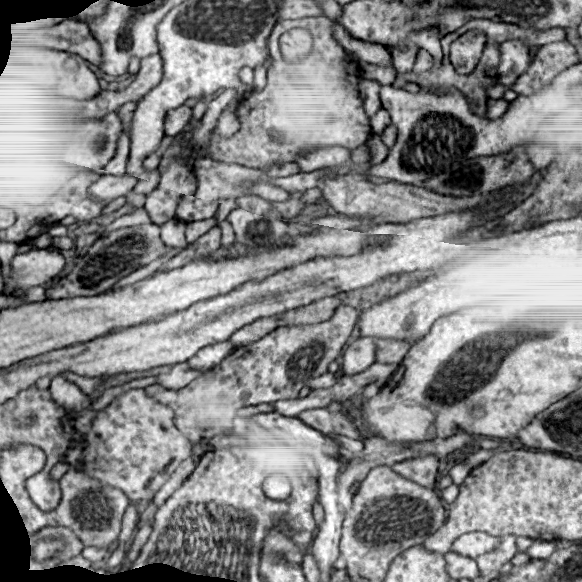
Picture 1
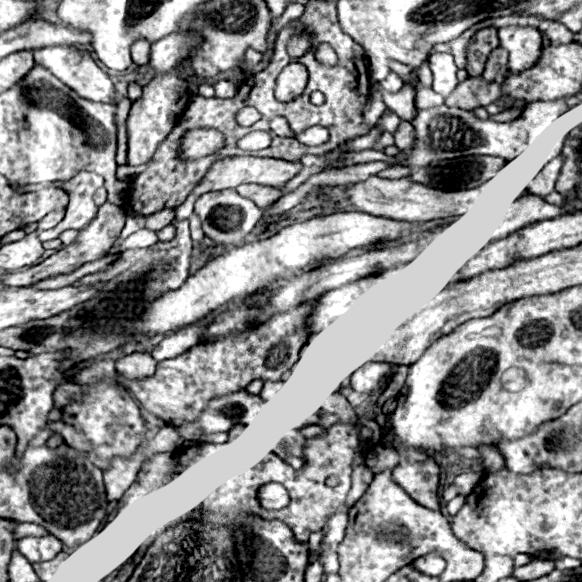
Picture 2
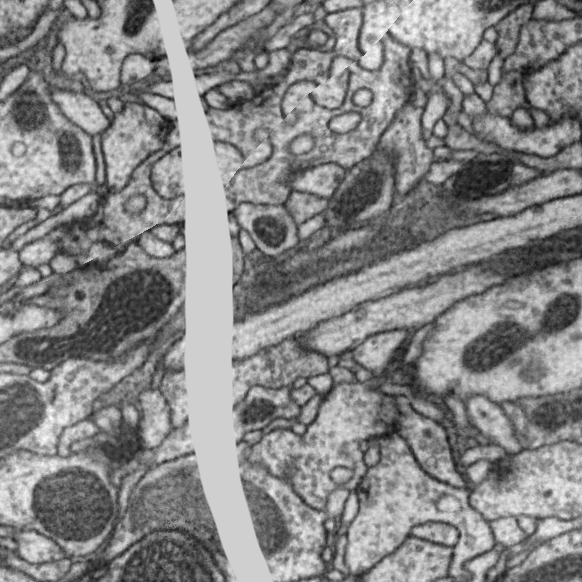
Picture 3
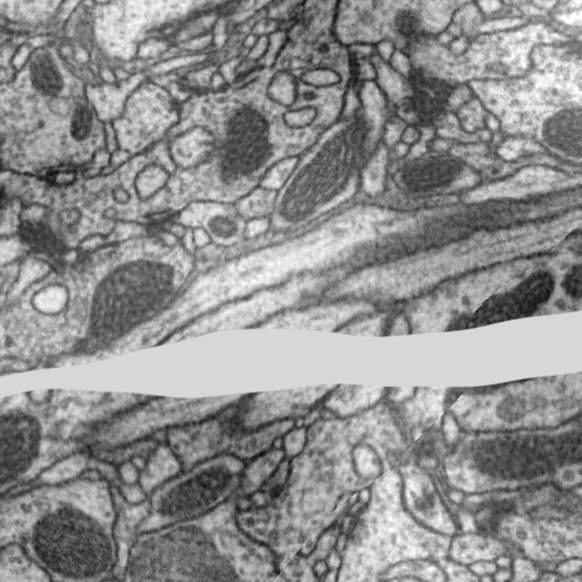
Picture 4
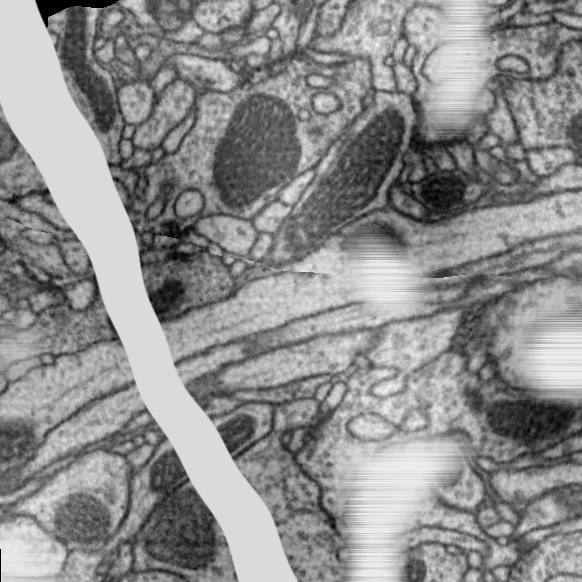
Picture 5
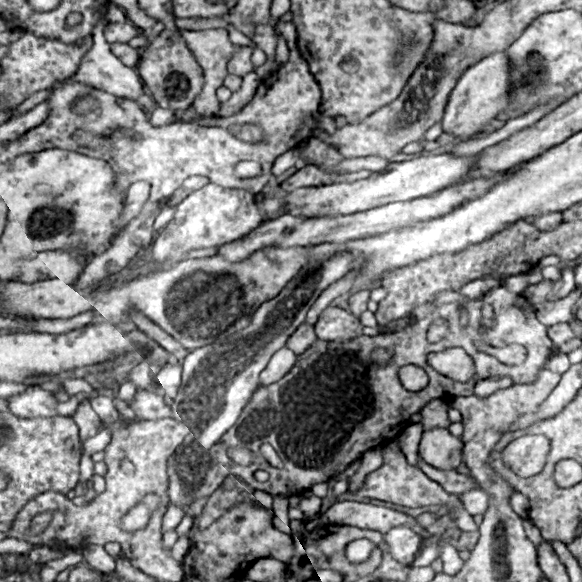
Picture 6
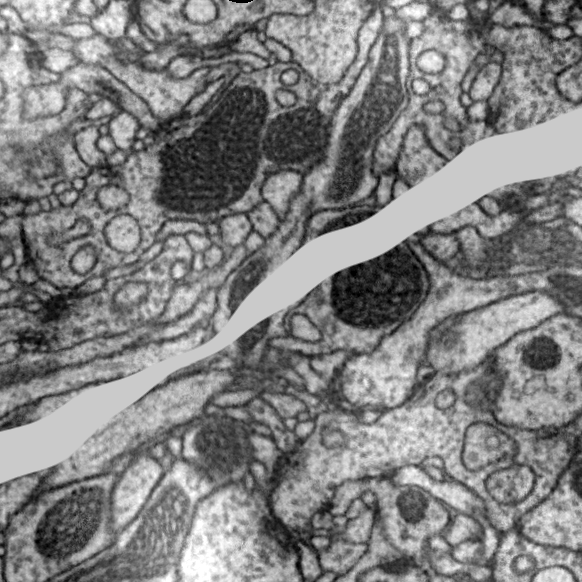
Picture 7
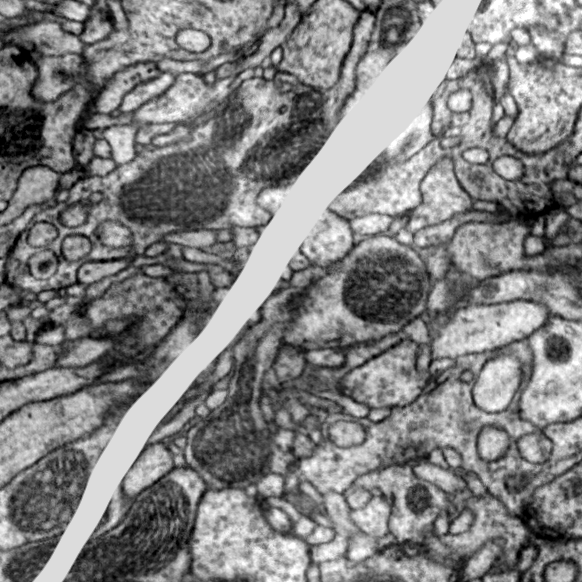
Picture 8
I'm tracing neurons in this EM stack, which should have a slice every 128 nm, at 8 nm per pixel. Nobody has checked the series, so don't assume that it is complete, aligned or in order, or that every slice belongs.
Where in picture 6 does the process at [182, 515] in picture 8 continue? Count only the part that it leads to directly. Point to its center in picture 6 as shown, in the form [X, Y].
[455, 46]

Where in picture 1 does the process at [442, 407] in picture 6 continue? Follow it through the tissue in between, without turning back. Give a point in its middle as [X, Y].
[204, 43]

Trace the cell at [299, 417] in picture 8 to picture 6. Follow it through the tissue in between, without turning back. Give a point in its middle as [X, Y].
[310, 175]

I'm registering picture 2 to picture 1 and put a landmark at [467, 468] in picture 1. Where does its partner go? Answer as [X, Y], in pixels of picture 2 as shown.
[467, 483]

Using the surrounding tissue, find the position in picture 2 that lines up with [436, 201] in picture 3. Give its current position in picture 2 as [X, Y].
[396, 201]

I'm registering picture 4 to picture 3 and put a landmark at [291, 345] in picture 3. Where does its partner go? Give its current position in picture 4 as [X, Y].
[260, 399]

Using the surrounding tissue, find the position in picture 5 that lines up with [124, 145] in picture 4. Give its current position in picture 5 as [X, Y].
[145, 144]

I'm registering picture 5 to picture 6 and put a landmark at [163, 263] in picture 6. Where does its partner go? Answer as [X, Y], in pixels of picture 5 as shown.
[460, 289]

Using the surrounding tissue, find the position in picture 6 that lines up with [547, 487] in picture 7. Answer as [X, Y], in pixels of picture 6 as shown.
[45, 98]

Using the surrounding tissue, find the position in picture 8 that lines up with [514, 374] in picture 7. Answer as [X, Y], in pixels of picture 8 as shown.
[528, 374]

